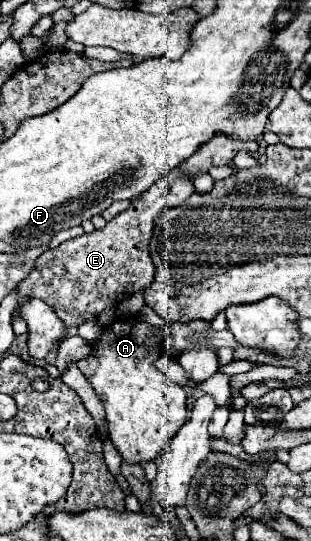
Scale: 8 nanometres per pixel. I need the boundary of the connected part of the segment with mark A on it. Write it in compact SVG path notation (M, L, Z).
M124 317L106 327L94 343L94 351L84 361L78 361L78 369L106 409L108 437L124 463L160 459L164 449L168 449L168 441L172 441L180 425L188 419L184 387L166 379L156 367L162 355L160 345L162 339L152 333L152 325L136 317Z

